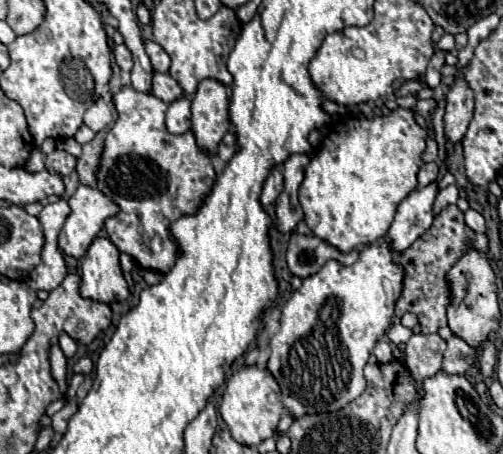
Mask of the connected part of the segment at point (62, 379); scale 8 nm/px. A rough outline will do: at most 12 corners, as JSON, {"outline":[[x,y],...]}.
{"outline":[[59,345],[51,347],[51,375],[67,391],[67,359]]}

